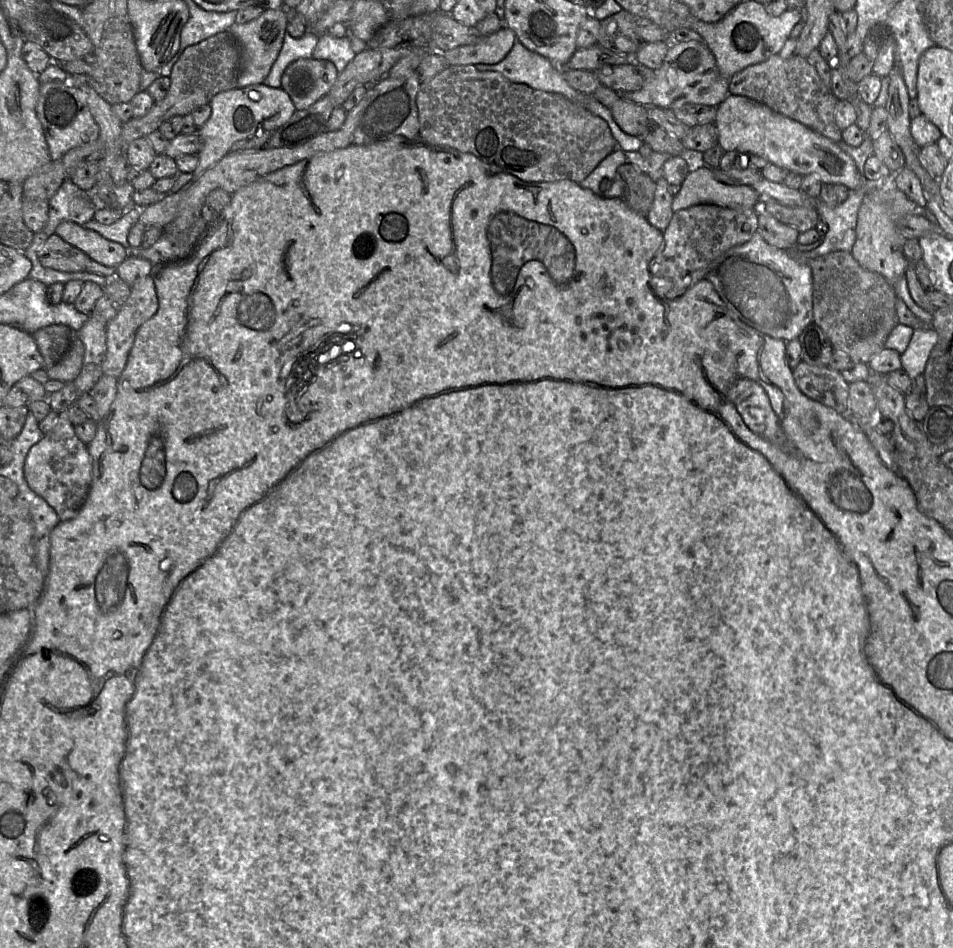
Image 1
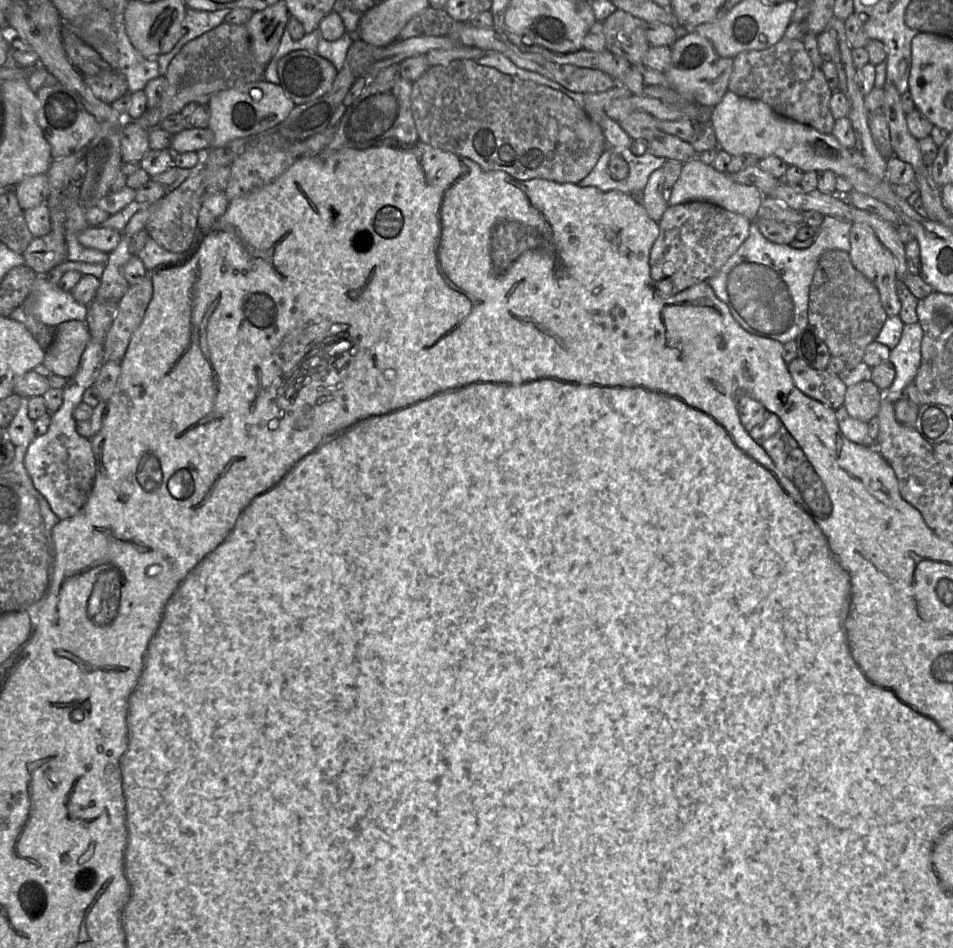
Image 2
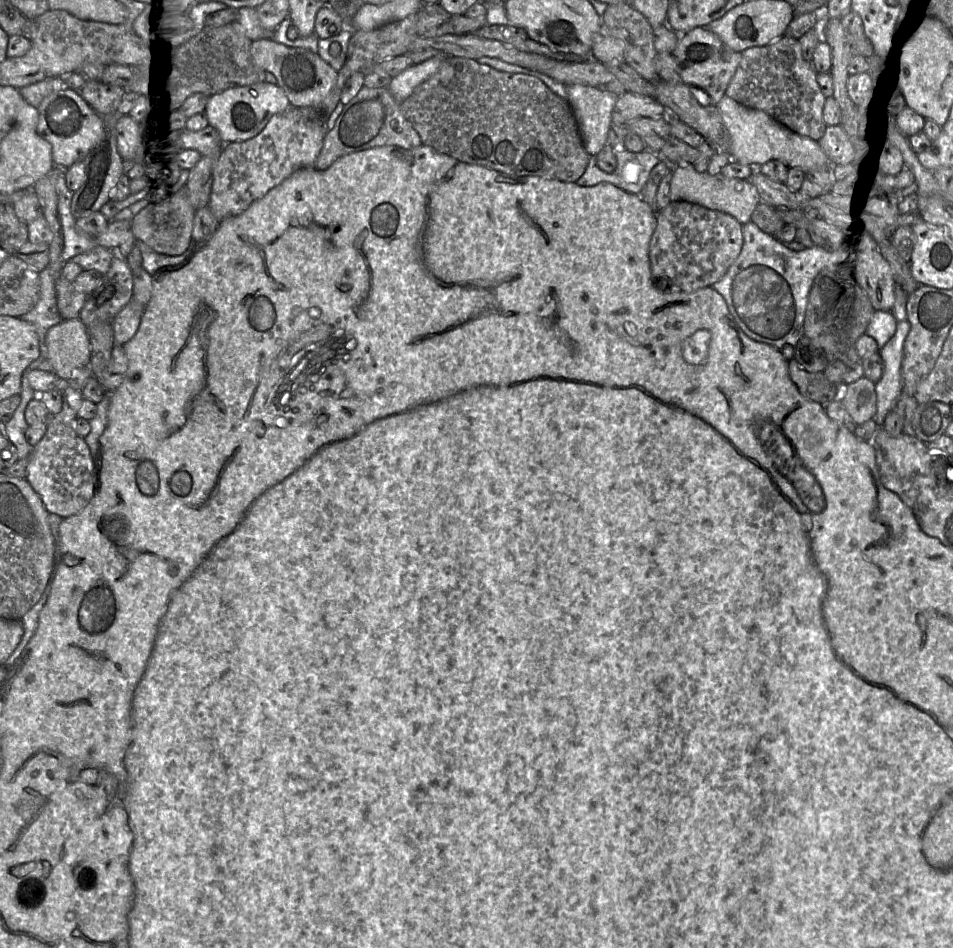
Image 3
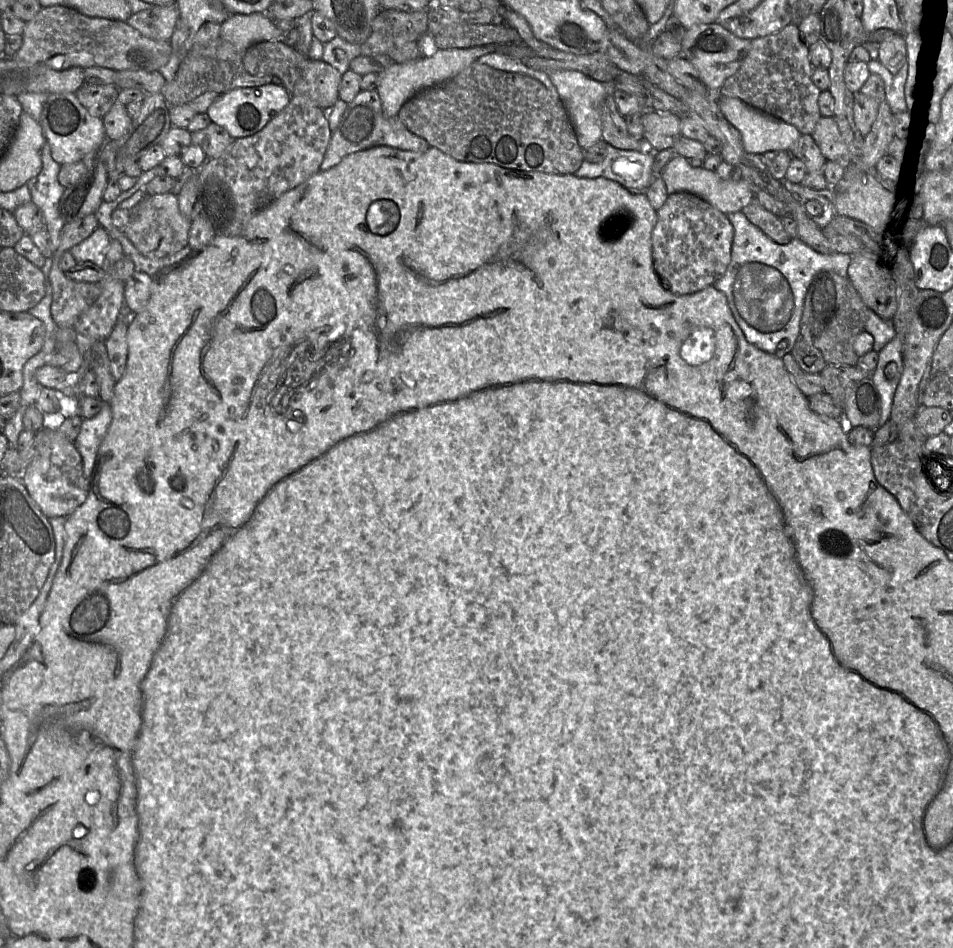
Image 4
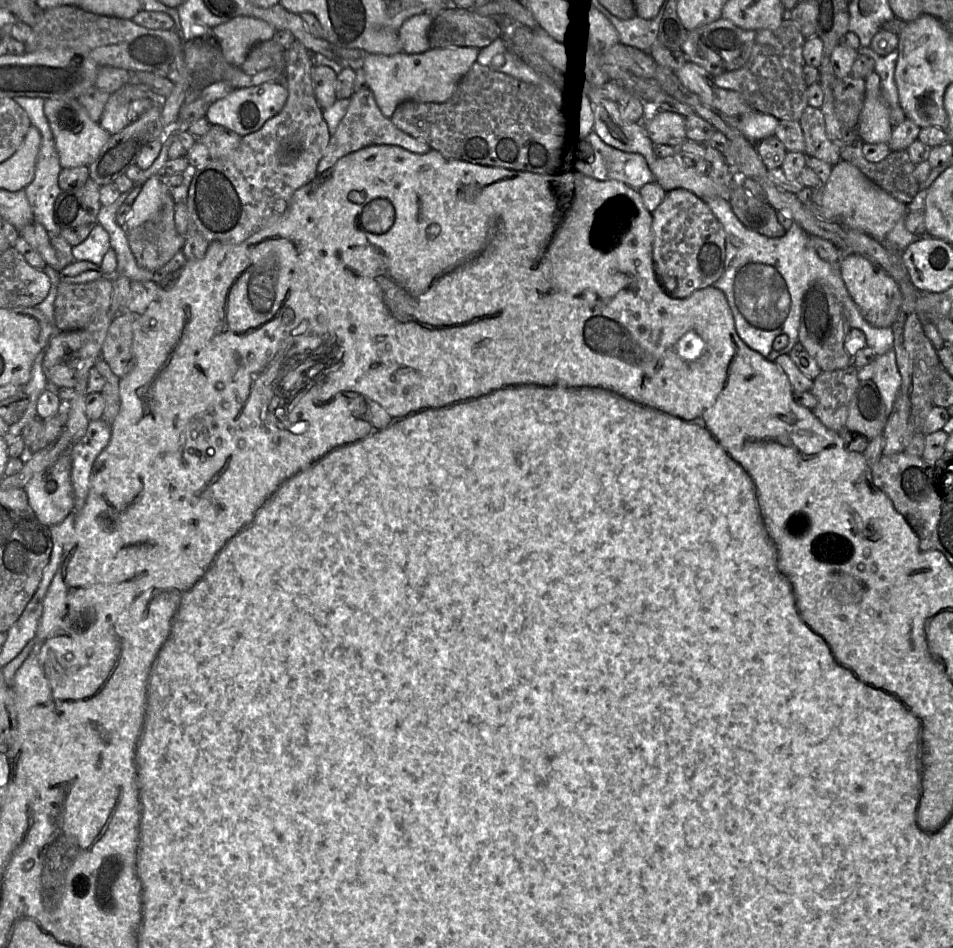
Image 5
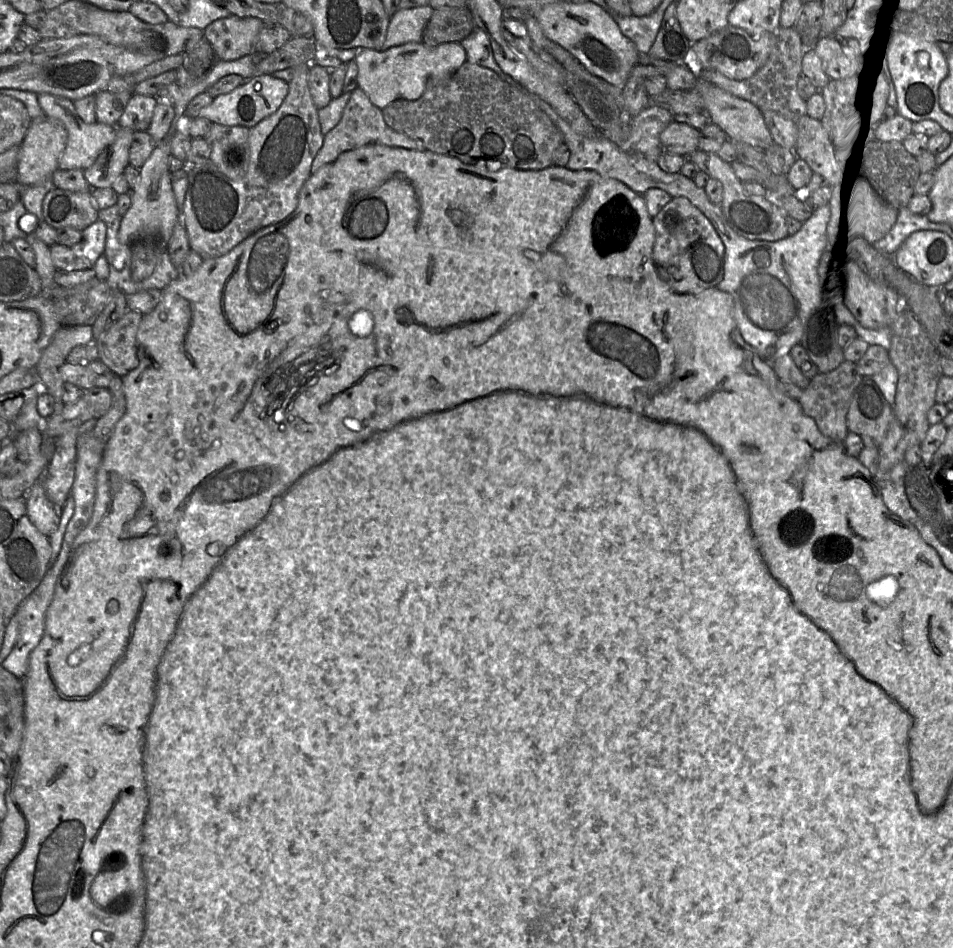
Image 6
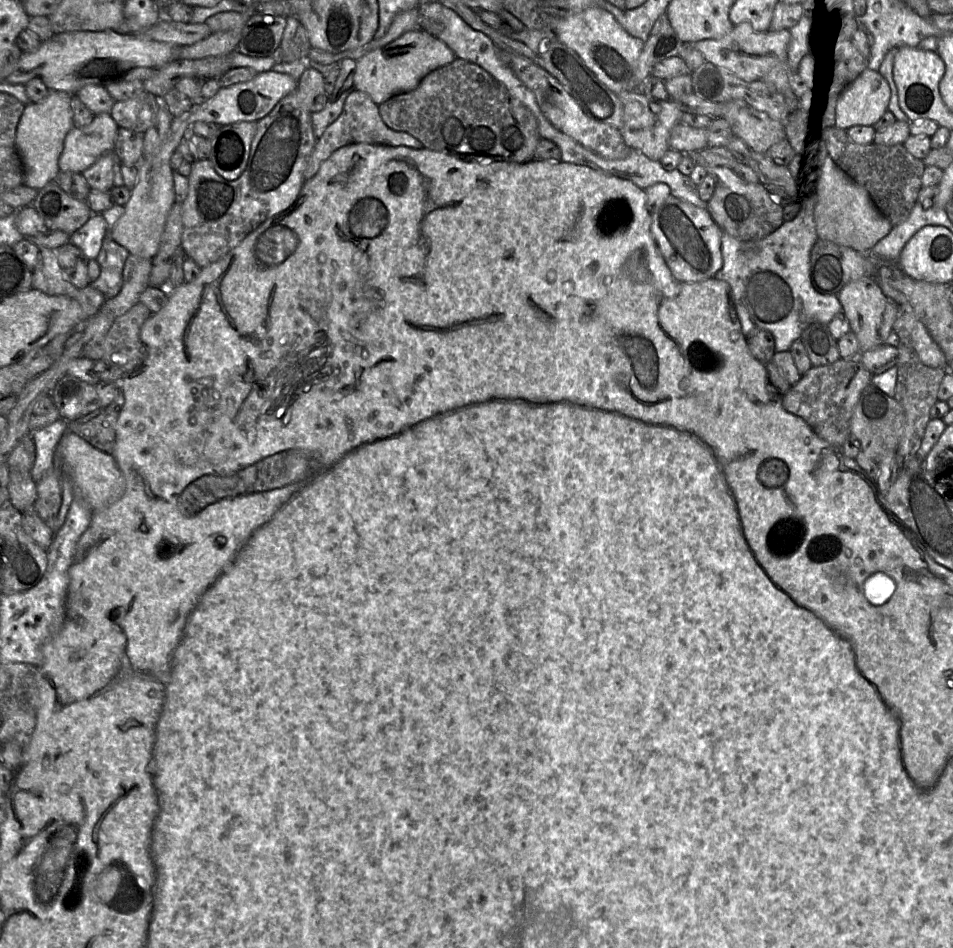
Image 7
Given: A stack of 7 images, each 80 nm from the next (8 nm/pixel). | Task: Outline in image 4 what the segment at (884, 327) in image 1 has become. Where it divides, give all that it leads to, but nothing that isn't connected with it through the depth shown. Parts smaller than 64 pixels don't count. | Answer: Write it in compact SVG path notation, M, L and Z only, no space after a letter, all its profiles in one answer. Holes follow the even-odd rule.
M831 271L820 272L812 279L804 299L800 322L800 338L819 350L827 365L857 365L859 357L853 349L853 343L856 336L865 331L866 309L869 308L847 277Z

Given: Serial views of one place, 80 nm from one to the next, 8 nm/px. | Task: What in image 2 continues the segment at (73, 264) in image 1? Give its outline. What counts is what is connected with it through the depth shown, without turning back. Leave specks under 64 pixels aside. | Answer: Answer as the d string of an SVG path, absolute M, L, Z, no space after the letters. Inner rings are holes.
M53 233L34 238L23 253L25 265L37 275L45 275L55 266L68 261L66 240L58 240Z

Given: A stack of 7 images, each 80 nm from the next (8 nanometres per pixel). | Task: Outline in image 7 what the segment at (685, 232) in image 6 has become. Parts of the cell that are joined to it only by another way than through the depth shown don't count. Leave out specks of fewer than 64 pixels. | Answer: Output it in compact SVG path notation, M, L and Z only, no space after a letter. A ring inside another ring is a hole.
M669 197L651 212L651 233L673 277L680 282L700 282L715 277L722 268L721 229L705 208Z

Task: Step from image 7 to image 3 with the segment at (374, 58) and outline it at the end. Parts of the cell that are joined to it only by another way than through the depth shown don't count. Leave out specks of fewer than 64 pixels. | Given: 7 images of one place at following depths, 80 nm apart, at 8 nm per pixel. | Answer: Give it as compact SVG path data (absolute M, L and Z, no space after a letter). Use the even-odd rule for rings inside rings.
M439 54L423 63L408 67L398 75L392 77L388 86L389 92L396 102L404 102L418 85L429 79L440 69L445 60L451 57Z

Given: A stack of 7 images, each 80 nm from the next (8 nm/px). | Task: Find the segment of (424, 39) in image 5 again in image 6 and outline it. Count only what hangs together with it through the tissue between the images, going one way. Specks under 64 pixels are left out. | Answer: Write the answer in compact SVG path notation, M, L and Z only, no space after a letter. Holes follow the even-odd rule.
M429 5L395 11L390 18L382 50L408 42L422 42L424 28L432 12Z

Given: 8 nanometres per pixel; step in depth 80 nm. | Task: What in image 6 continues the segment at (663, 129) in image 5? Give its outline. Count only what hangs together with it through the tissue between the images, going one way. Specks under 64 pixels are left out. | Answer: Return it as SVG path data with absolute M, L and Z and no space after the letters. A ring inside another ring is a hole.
M671 121L660 134L664 151L687 157L698 149L700 131L687 123Z

